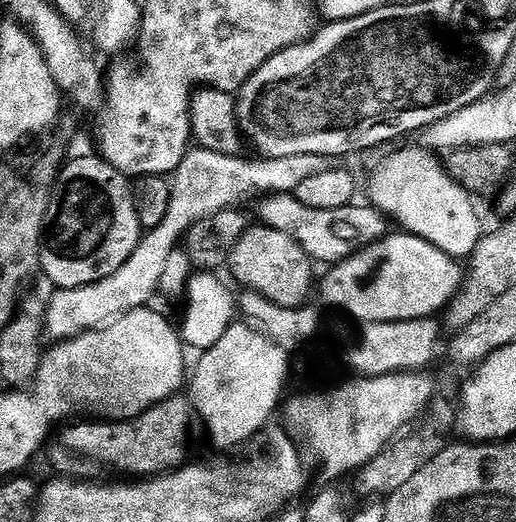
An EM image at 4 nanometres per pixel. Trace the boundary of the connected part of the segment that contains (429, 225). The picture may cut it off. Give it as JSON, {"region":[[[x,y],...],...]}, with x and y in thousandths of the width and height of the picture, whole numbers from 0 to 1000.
{"region":[[[777,284],[723,330],[715,345],[721,397],[771,429],[795,452],[835,464],[884,498],[915,489],[936,450],[919,377],[903,368],[829,284]]]}

